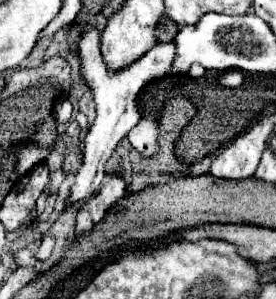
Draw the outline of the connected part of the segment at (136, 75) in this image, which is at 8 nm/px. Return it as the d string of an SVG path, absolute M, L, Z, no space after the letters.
M98 27L86 29L76 41L76 49L78 49L78 63L80 63L82 77L84 77L88 89L94 95L96 119L94 119L92 127L88 129L88 133L84 137L84 163L82 163L78 175L76 175L76 181L70 189L70 197L68 197L66 205L88 199L90 195L94 195L100 189L100 185L106 179L106 161L112 157L118 143L140 121L140 111L136 107L138 91L146 83L150 83L154 79L160 79L164 75L170 75L170 65L172 65L172 59L174 59L174 45L172 43L158 43L146 55L142 55L140 59L136 59L132 65L124 67L122 71L110 71L106 67L102 51L100 51L100 31L98 31Z

